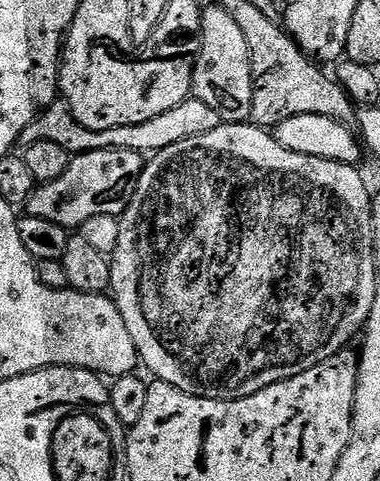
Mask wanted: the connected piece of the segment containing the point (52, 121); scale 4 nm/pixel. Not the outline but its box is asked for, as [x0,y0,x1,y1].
[20,97,222,153]

